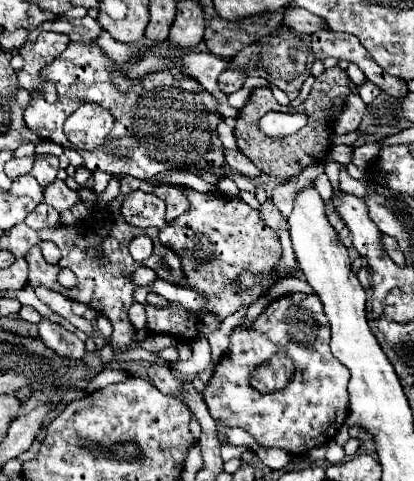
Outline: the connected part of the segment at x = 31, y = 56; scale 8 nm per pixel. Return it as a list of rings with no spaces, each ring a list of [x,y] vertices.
[[[41,32],[39,38],[35,42],[27,42],[23,44],[23,48],[19,48],[21,58],[25,60],[23,68],[17,70],[17,78],[19,84],[23,84],[27,90],[37,88],[37,78],[41,68],[57,58],[69,44],[69,36],[67,34],[59,34],[59,32]]]

